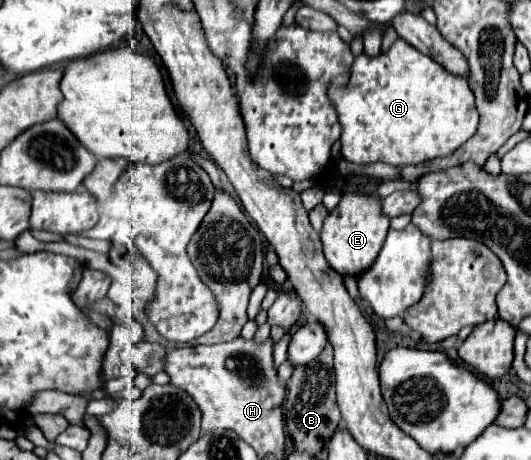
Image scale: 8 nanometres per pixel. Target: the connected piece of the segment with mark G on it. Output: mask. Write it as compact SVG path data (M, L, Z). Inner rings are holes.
M397 39L385 53L379 53L377 57L369 57L365 53L357 55L353 65L349 67L349 75L347 75L347 83L345 85L339 85L339 83L331 83L329 85L329 101L333 103L335 111L337 111L337 117L339 117L339 123L341 123L341 155L351 161L351 163L375 163L375 161L383 161L383 163L389 163L389 165L415 165L415 163L423 163L427 159L433 159L433 157L443 157L443 155L449 155L453 153L453 149L461 147L461 143L465 143L475 131L477 131L477 109L475 109L475 97L467 85L467 79L461 77L461 75L453 75L449 73L445 67L441 67L433 57L427 57L425 53L421 53L419 49L415 49L413 45L409 45L407 41L403 39Z

